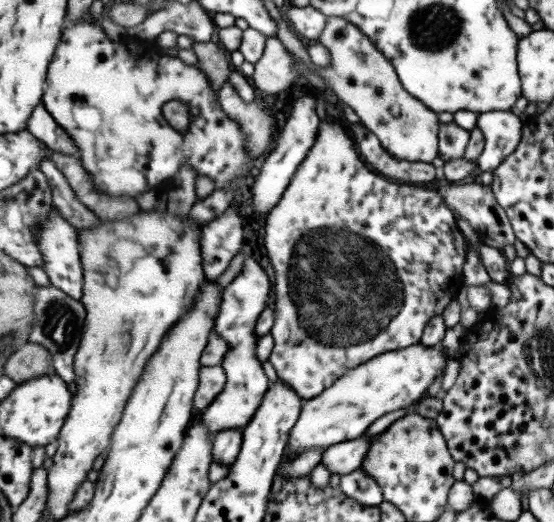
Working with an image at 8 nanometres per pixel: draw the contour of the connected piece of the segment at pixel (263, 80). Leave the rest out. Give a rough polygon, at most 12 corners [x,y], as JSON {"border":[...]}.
{"border":[[278,38],[250,76],[259,95],[272,99],[298,82]]}

